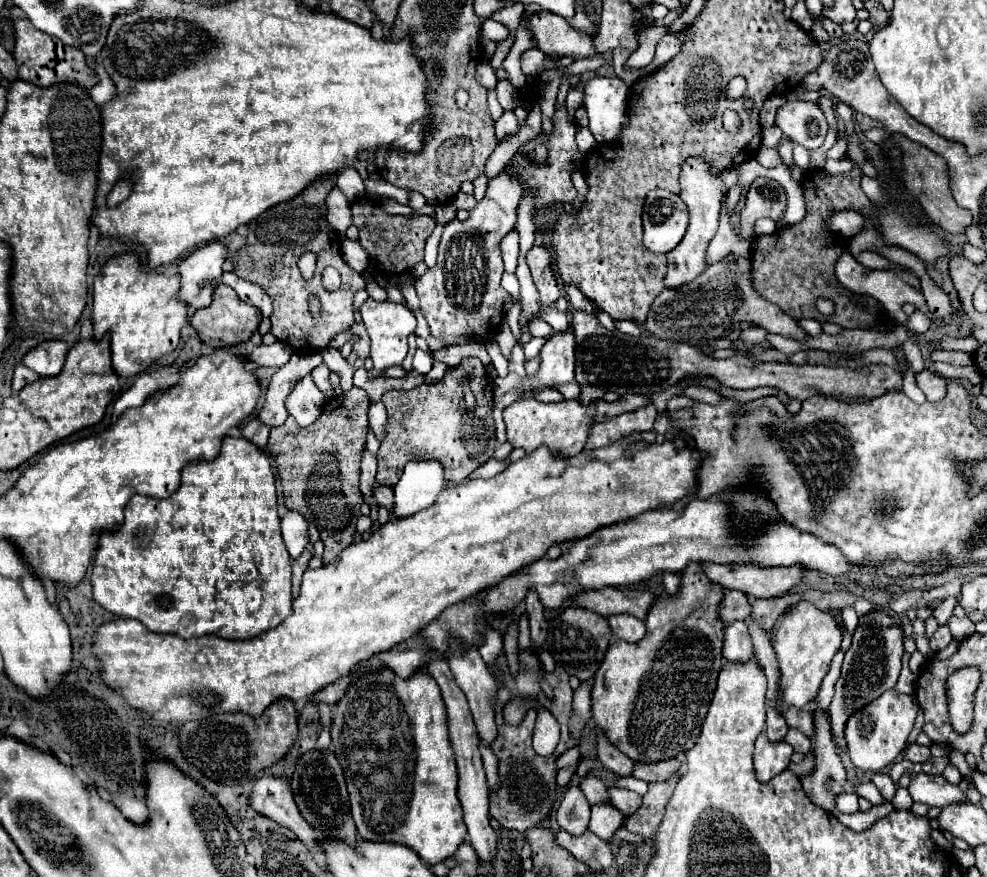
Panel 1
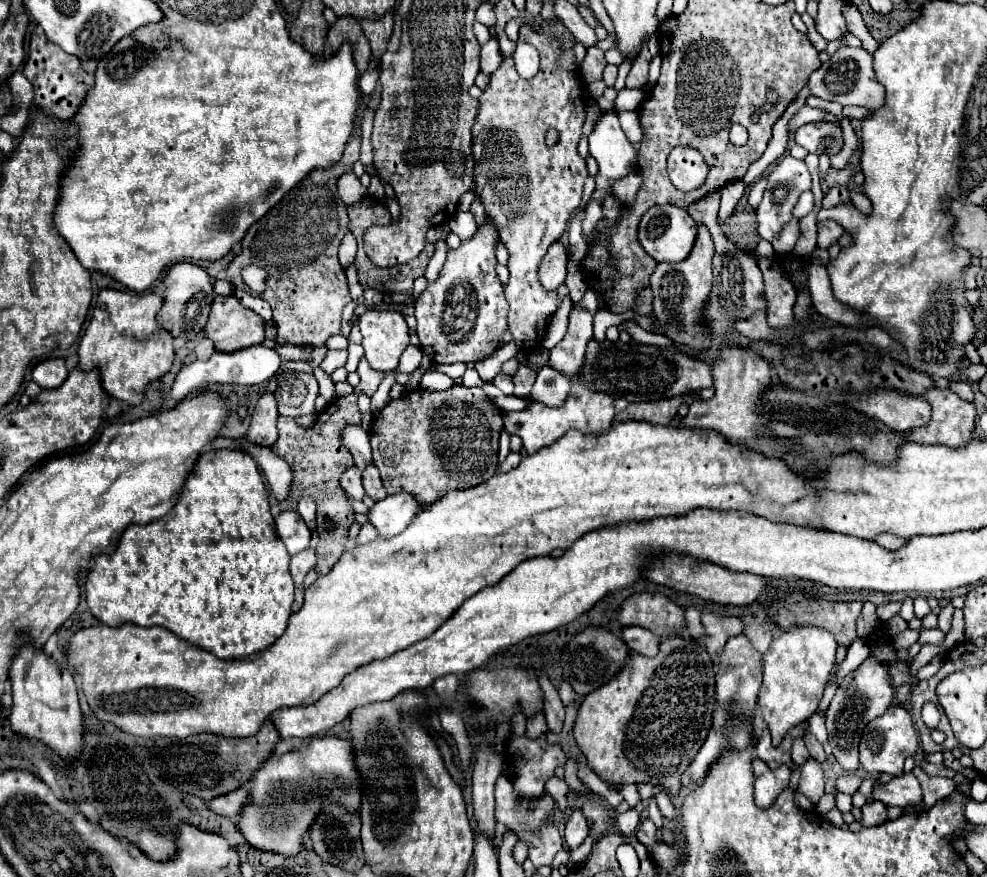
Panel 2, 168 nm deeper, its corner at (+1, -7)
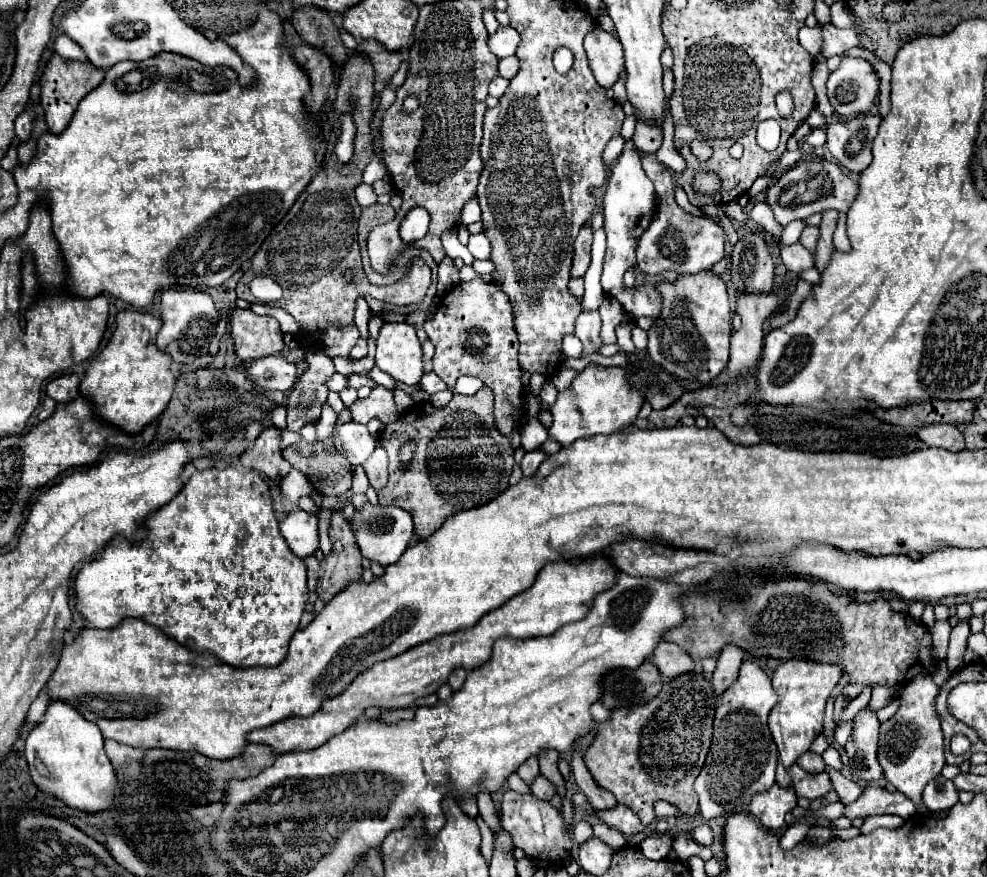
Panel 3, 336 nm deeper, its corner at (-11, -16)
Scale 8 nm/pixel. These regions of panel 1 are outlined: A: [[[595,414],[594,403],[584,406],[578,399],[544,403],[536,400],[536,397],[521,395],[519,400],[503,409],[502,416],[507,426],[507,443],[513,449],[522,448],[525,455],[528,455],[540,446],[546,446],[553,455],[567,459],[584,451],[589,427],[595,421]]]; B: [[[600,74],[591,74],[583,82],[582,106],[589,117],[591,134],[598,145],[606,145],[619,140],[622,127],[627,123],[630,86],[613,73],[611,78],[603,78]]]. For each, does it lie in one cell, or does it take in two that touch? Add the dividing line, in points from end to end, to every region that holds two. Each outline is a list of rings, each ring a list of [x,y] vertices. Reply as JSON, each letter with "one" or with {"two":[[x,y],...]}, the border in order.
{"A":"one","B":"one"}

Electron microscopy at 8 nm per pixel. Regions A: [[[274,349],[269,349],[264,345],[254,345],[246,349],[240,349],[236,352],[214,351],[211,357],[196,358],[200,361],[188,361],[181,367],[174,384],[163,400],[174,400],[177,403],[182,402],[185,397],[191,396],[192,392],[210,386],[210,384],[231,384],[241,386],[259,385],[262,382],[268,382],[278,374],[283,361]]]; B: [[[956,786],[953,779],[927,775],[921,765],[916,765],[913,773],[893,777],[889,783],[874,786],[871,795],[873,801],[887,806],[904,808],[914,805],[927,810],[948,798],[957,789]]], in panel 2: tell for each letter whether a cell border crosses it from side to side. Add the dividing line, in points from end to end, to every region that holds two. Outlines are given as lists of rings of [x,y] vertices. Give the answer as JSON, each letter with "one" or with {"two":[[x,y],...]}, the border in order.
{"A":"one","B":{"two":[[913,773],[921,788],[922,805]]}}

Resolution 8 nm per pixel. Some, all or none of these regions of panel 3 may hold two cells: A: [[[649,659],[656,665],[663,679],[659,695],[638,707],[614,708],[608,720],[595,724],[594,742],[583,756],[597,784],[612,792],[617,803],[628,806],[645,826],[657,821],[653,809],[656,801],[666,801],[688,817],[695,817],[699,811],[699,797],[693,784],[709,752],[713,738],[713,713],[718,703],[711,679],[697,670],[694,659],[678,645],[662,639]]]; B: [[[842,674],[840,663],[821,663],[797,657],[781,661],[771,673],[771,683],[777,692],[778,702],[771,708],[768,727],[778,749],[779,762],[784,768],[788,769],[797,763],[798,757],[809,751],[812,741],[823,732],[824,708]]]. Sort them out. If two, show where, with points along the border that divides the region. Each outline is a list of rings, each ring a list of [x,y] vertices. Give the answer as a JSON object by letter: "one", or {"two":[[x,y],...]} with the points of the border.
{"A":{"two":[[696,669],[686,671],[674,678],[663,681]]},"B":"one"}

